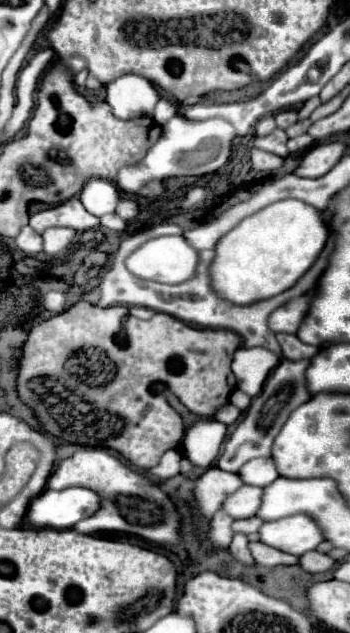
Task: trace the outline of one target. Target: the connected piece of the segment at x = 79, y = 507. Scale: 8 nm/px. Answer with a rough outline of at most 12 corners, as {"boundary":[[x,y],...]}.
{"boundary":[[90,488],[46,490],[30,502],[38,528],[72,528],[96,514]]}

